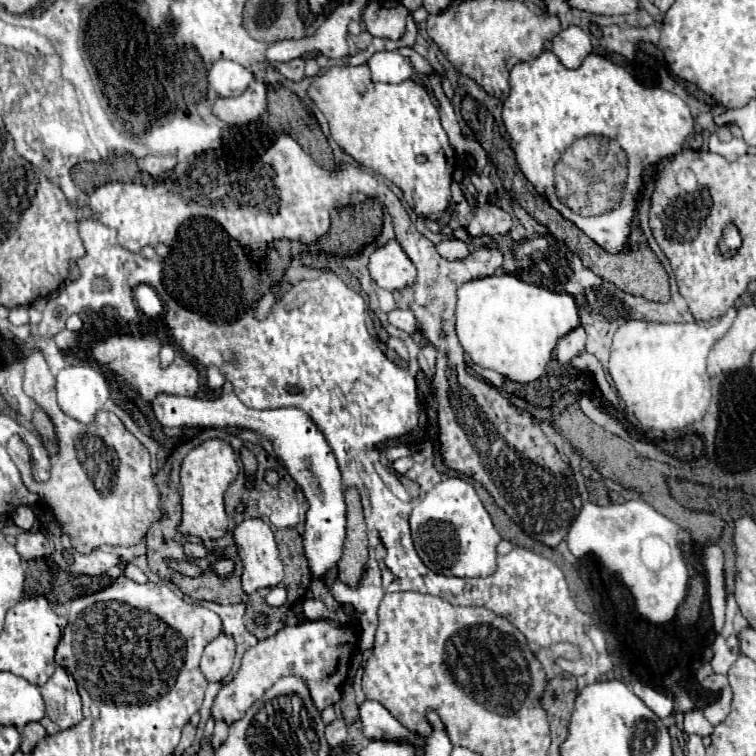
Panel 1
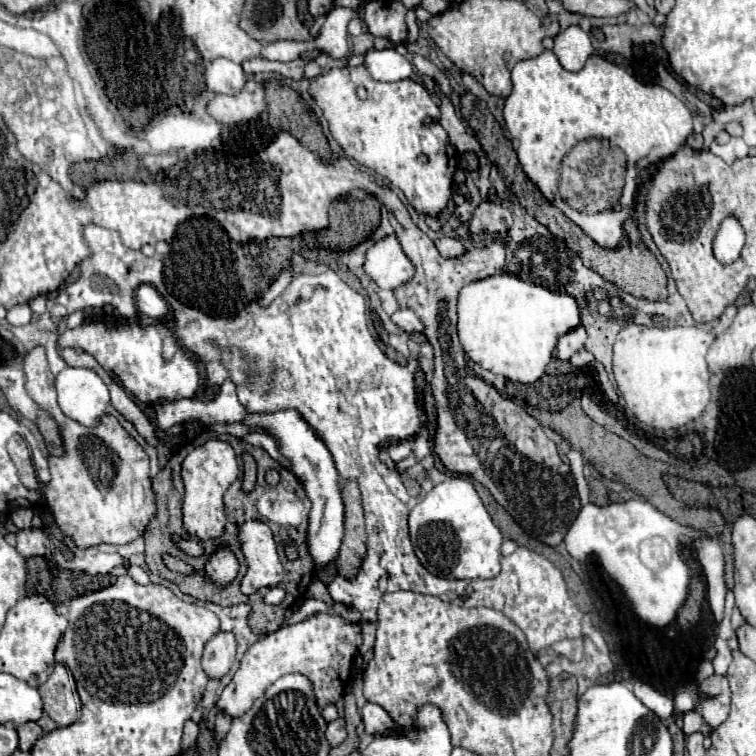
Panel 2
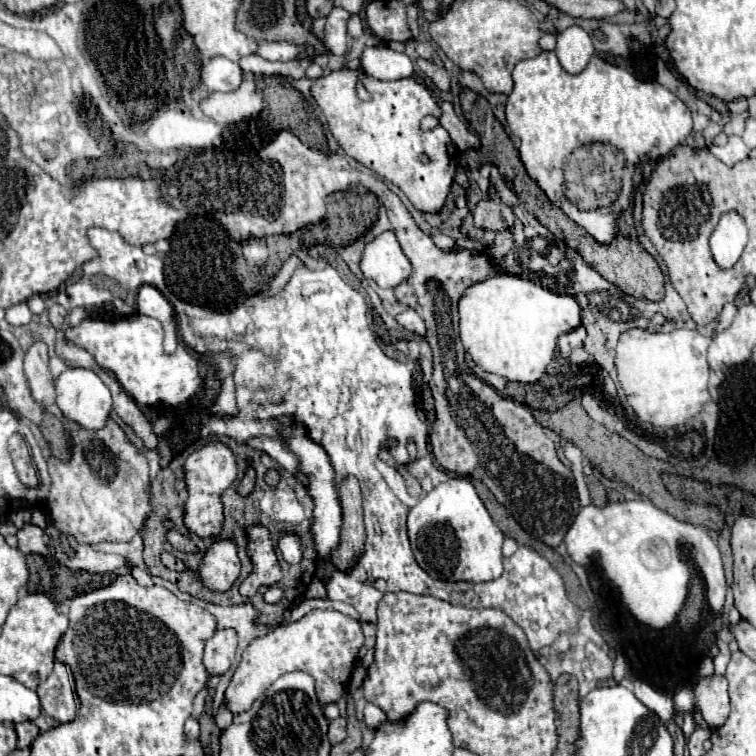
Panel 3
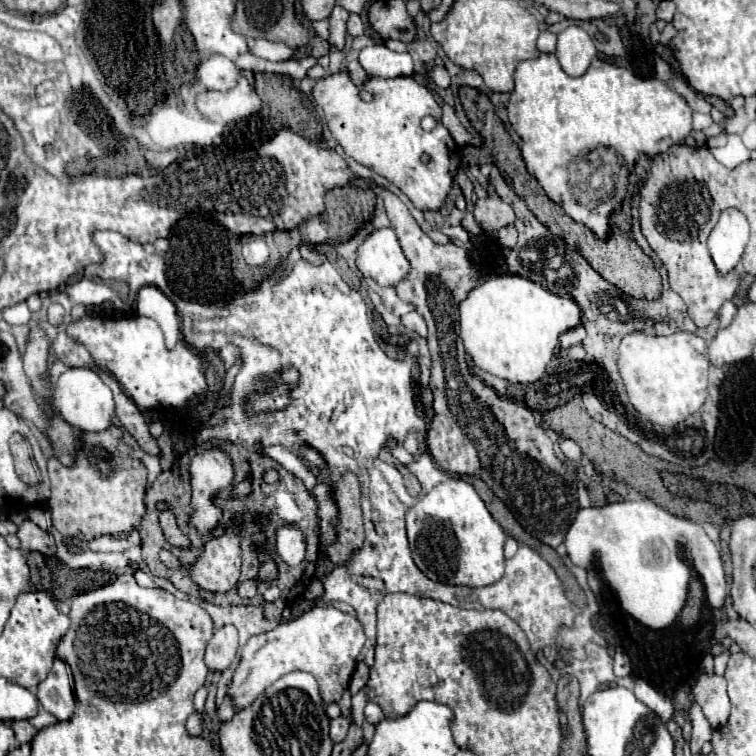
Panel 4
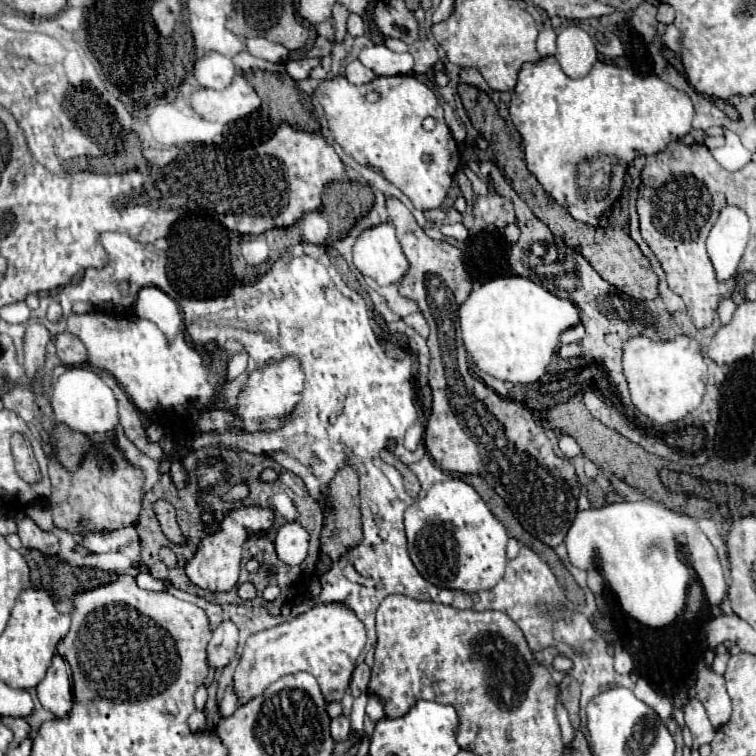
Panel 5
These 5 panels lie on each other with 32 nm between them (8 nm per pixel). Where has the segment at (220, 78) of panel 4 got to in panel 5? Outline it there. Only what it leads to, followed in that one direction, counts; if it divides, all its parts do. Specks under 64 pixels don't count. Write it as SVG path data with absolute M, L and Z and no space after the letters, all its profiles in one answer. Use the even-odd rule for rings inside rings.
M212 52L212 54L196 60L192 74L200 82L200 86L224 90L232 84L234 76L236 76L236 68L230 58Z

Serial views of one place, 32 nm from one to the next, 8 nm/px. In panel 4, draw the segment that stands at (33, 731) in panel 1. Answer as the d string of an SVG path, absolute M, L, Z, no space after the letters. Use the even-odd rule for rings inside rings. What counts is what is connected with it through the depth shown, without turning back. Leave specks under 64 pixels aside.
M18 720L18 722L8 722L10 726L12 726L12 730L16 732L16 744L18 746L22 746L22 744L28 744L28 742L32 742L32 738L36 736L36 728L30 724L30 722L26 722L26 720Z

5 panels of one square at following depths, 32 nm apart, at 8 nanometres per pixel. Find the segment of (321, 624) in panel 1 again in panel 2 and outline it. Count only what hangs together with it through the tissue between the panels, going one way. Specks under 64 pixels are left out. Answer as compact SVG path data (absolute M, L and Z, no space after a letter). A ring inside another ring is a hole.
M316 614L308 620L298 624L286 624L274 634L260 638L248 652L244 652L242 662L230 684L222 690L216 712L222 712L230 718L240 718L248 708L258 700L266 688L270 688L280 676L286 674L304 674L312 682L312 690L316 696L316 704L320 708L328 704L336 704L342 694L344 686L348 684L352 658L362 644L362 634L356 624L348 624L336 614Z

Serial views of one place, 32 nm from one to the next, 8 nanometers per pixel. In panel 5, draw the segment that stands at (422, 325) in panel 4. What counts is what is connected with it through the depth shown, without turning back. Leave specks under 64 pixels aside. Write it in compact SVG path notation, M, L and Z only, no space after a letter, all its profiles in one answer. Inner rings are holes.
M414 312L414 314L408 314L408 316L404 316L402 318L410 328L414 328L422 338L426 338L428 336L428 324L426 324L426 320L424 320L424 316L420 314L420 312Z

